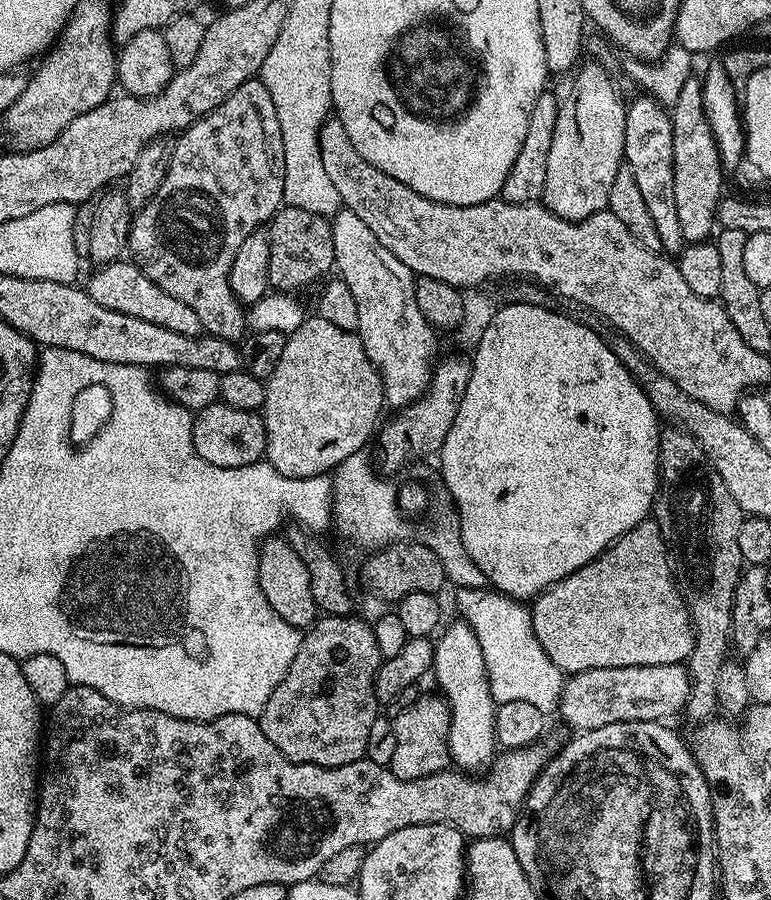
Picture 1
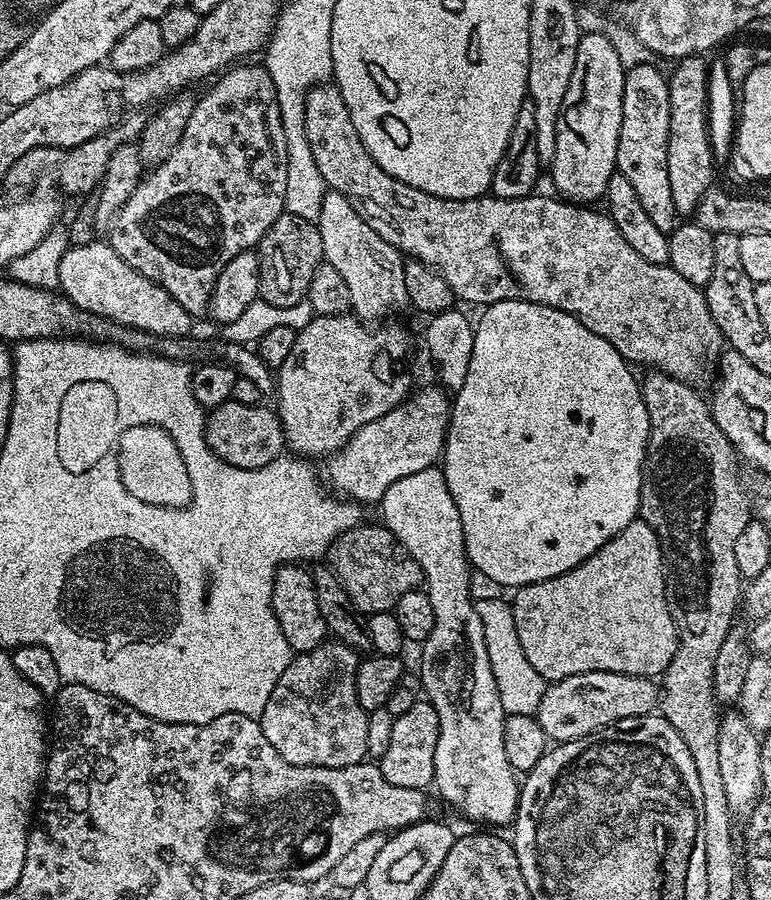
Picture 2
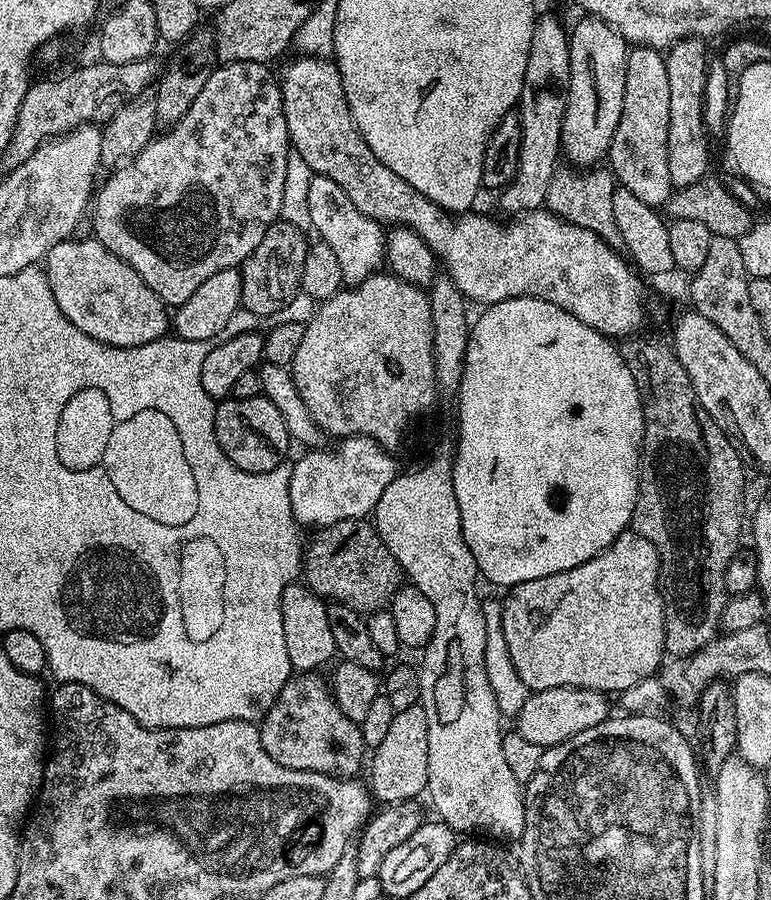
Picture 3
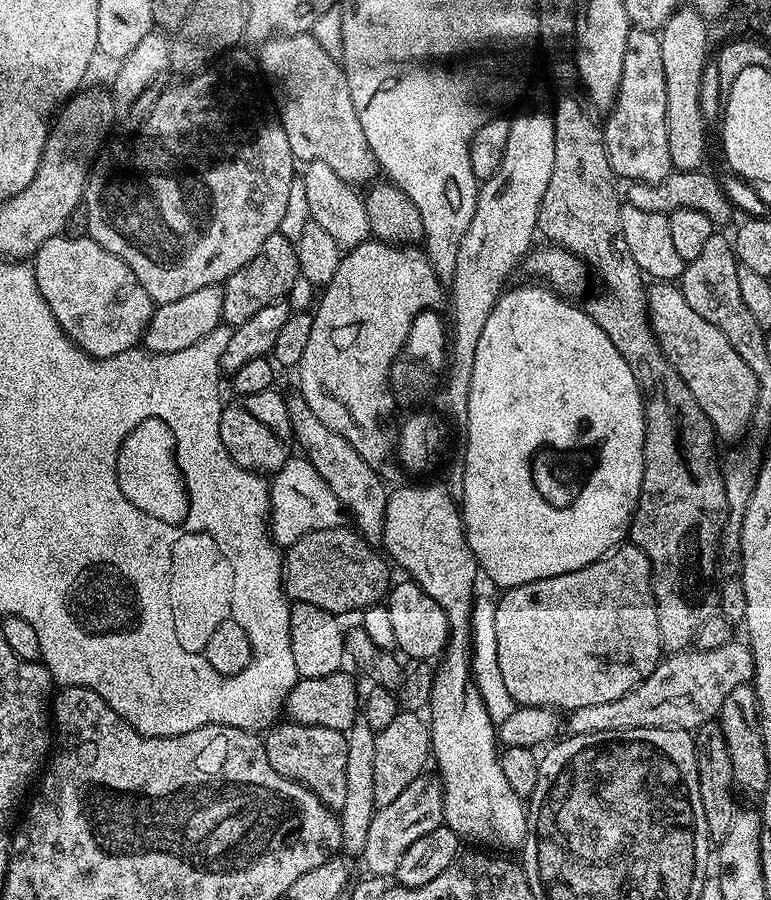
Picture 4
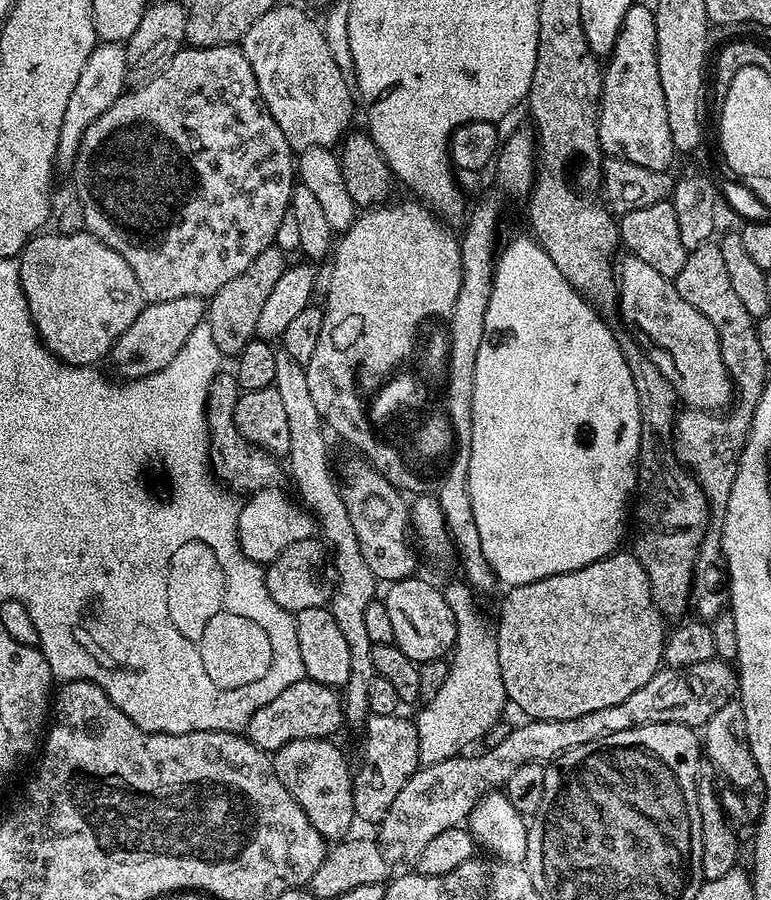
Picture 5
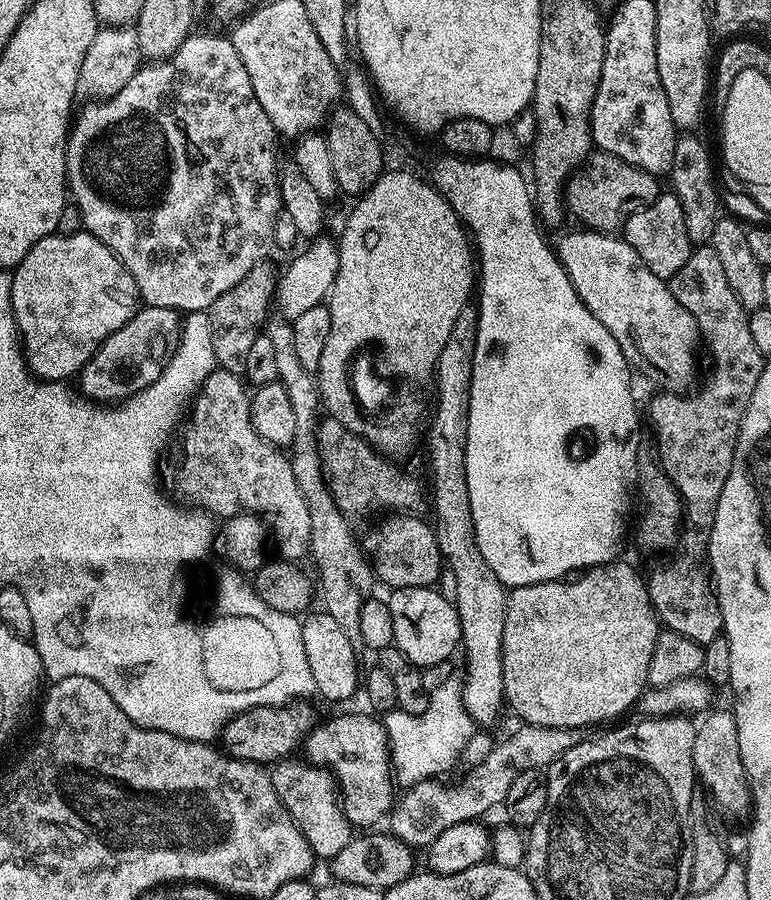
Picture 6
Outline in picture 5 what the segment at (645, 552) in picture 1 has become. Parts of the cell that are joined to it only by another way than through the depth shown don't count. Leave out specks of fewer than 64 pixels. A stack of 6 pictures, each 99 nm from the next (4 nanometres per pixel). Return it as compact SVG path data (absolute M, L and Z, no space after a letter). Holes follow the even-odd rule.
M617 550L611 556L602 558L585 568L573 572L563 572L557 576L547 576L538 582L518 584L507 589L504 601L500 604L500 621L494 624L494 635L498 646L498 666L502 670L504 694L525 712L525 717L534 720L561 720L562 718L578 718L582 714L591 714L594 710L603 710L606 706L618 706L618 702L626 702L638 686L646 686L656 672L661 671L664 664L664 642L666 639L665 617L660 615L652 600L652 587L648 581L642 562L631 552Z

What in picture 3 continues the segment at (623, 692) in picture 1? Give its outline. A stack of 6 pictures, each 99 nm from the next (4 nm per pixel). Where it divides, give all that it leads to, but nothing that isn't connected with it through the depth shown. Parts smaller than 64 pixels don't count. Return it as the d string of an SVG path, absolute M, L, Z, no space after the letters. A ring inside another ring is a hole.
M555 687L532 692L516 717L516 731L540 747L552 747L609 719L607 695L590 688Z

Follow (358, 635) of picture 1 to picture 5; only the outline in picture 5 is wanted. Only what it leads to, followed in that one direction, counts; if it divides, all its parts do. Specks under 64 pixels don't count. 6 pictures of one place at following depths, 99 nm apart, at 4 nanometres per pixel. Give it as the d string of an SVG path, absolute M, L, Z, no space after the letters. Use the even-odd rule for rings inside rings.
M331 739L291 740L271 753L274 774L282 786L302 806L310 826L322 834L325 842L339 842L349 835L356 820L352 801L353 769L348 769L348 760L338 745Z

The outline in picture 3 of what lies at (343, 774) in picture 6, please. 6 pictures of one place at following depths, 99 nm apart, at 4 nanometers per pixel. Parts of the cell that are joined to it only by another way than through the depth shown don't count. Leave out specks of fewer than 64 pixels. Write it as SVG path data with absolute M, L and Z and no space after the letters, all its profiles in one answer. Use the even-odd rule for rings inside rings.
M416 703L396 714L386 738L371 753L370 791L381 805L415 800L428 787L428 715L424 705Z

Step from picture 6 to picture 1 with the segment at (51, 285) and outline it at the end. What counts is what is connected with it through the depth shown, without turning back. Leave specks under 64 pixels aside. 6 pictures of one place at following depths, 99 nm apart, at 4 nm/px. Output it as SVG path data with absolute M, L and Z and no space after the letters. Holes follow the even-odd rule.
M121 258L112 264L105 264L95 271L86 283L86 290L94 302L102 302L102 306L118 310L118 314L130 314L133 318L143 318L157 326L166 326L166 330L174 330L177 334L198 336L204 332L202 322L198 322L198 314L194 314L186 302L178 302L178 298L166 294L166 290L150 282L150 278L146 278L146 274L142 274L142 270L127 259Z

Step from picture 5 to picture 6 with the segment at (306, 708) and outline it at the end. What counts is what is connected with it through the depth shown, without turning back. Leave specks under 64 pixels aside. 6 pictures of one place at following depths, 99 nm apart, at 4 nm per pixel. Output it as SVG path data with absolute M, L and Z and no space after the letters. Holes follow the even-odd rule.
M273 706L270 708L251 708L240 712L233 720L229 720L222 733L222 748L233 760L245 760L261 766L275 766L281 760L289 759L292 752L301 747L302 741L309 731L310 724L296 706Z

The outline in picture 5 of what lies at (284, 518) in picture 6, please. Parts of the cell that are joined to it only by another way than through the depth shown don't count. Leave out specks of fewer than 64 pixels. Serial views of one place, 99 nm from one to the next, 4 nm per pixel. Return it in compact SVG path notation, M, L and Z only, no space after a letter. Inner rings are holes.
M231 371L217 372L208 391L208 447L212 471L223 487L233 493L253 494L271 488L277 483L280 468L277 457L269 456L261 448L254 447L236 428L234 410L242 389Z

